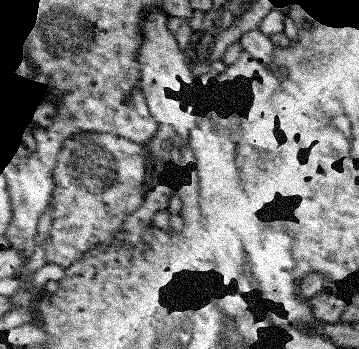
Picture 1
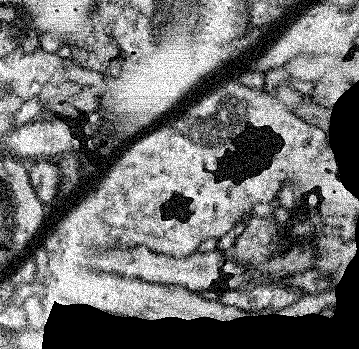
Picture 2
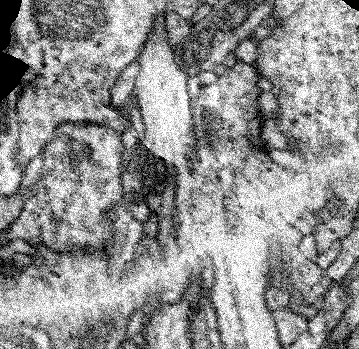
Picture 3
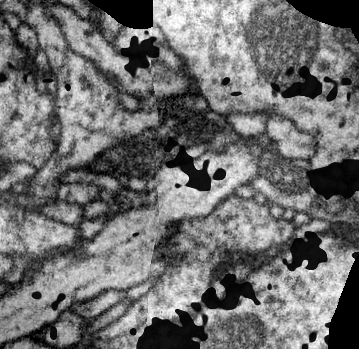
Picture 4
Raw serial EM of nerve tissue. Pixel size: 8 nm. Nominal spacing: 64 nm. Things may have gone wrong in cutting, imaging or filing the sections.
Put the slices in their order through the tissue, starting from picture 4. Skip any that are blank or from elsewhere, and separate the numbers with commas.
4, 3, 1, 2

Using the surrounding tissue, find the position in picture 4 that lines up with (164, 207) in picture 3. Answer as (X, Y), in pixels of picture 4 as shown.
(137, 190)

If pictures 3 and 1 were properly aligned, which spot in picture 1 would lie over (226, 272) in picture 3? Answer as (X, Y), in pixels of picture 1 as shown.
(262, 258)

